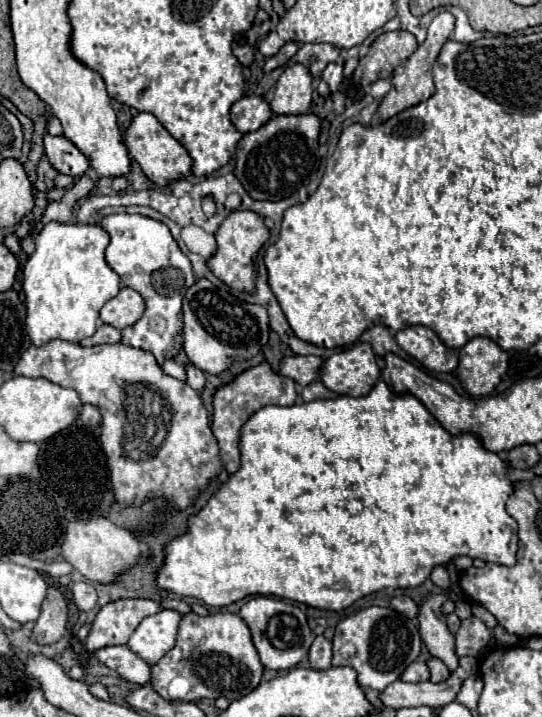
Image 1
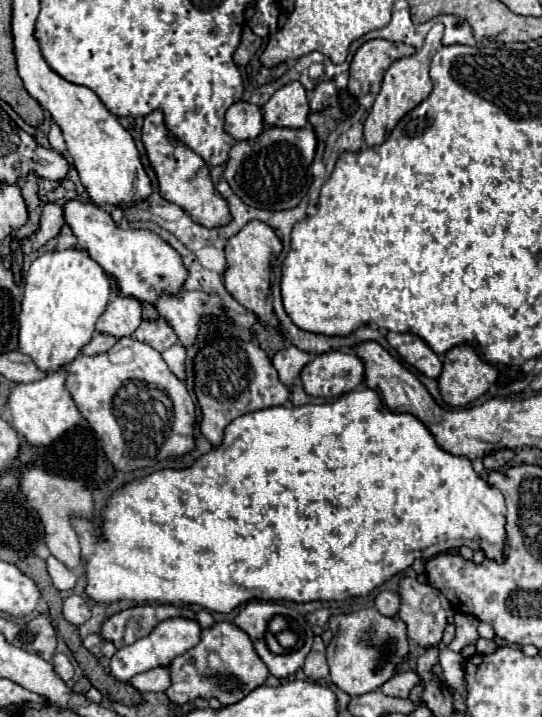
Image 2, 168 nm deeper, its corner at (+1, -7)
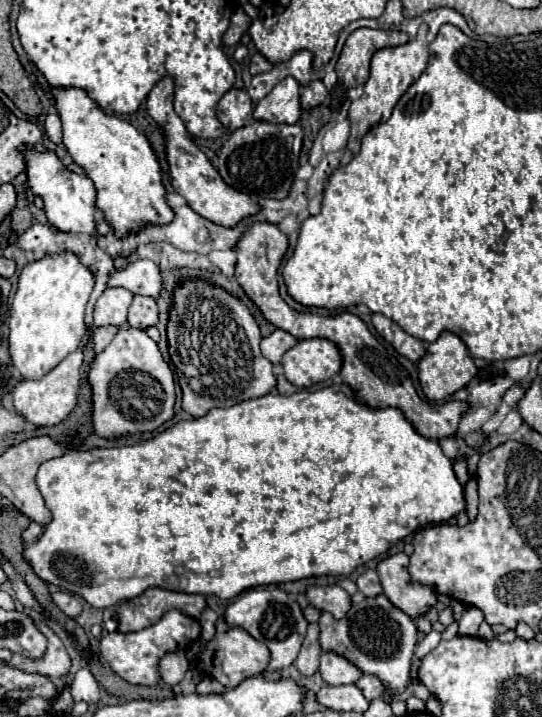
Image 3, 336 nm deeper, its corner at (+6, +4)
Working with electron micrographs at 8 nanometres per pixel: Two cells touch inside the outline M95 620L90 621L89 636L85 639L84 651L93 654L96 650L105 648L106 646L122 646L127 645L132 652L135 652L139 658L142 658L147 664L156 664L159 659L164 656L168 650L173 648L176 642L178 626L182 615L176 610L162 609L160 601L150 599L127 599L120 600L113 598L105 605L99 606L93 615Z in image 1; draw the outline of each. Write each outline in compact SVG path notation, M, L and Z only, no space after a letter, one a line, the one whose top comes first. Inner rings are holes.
M111 599L110 602L99 606L99 608L95 610L93 615L97 614L97 616L95 616L93 623L90 621L89 636L87 636L87 639L83 642L84 651L93 654L96 650L100 650L106 646L126 645L133 635L133 632L135 632L136 628L141 624L141 621L160 610L162 610L160 601L150 599Z
M171 609L147 616L126 645L147 664L156 664L175 645L181 618L179 612Z

